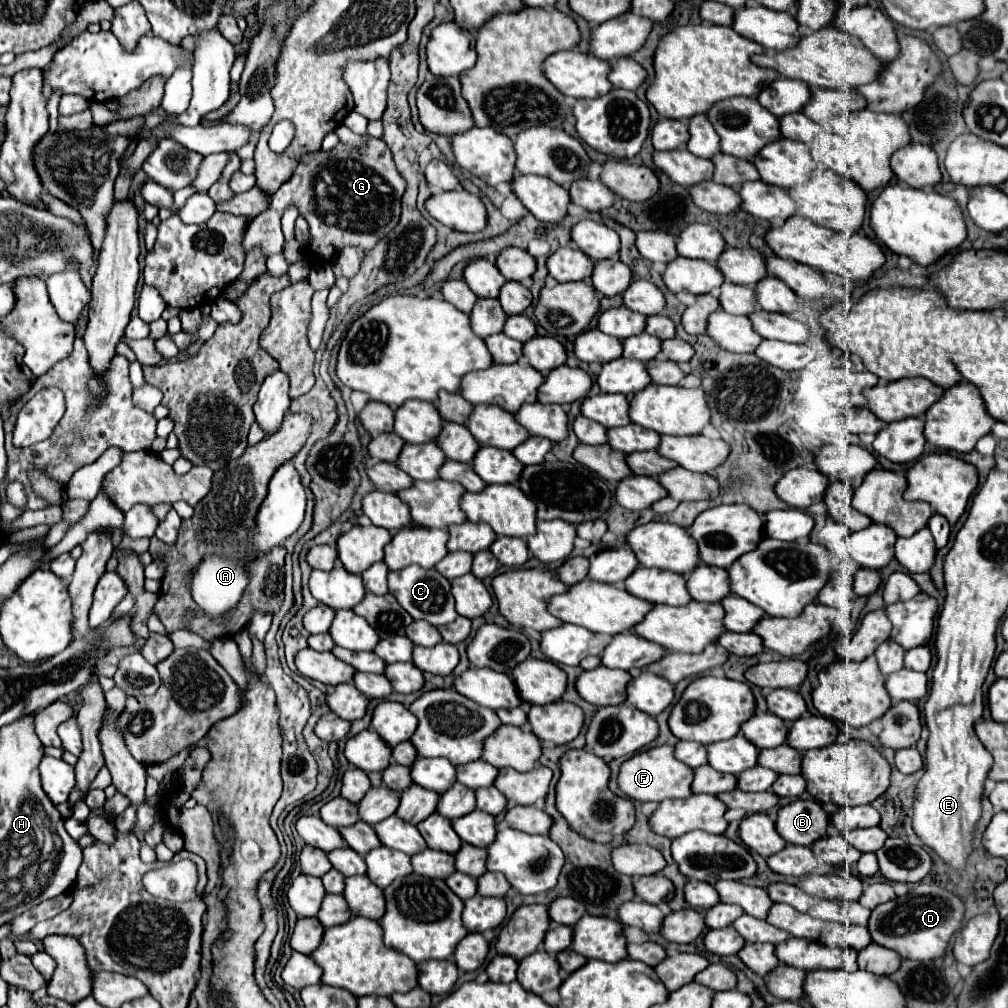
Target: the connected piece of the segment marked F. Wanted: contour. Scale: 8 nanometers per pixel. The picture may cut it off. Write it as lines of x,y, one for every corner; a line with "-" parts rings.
657,746
635,754
633,758
621,764
617,776
619,790
637,802
663,802
667,798
687,798
691,796
691,782
693,770
673,758
673,746

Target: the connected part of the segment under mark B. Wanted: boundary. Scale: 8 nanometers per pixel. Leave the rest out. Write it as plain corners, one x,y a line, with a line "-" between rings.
795,800
779,808
777,822
775,822
775,828
783,836
783,840
789,844
799,844
799,846
811,846
815,840
827,836
827,826
829,826
829,814
815,800

